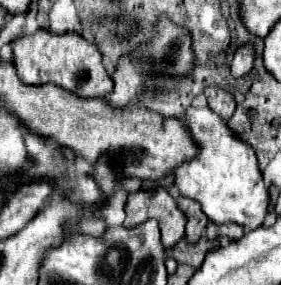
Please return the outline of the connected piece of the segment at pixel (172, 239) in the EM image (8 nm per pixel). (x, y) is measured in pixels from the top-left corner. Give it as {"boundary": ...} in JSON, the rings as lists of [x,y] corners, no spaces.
{"boundary":[[[164,188],[138,190],[138,192],[128,194],[124,226],[134,228],[134,226],[146,222],[148,218],[158,220],[160,232],[162,232],[162,244],[166,250],[176,246],[184,238],[186,216],[178,208],[176,200]]]}

